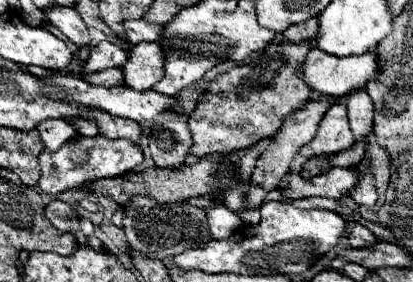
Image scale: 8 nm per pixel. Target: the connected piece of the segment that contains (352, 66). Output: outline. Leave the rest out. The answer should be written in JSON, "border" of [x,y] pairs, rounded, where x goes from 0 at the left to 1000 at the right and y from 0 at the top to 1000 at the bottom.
{"border":[[[758,167],[734,216],[734,287],[753,323],[835,344],[860,316],[884,309],[884,287],[913,259],[913,202],[879,188],[864,202],[797,202]]]}

